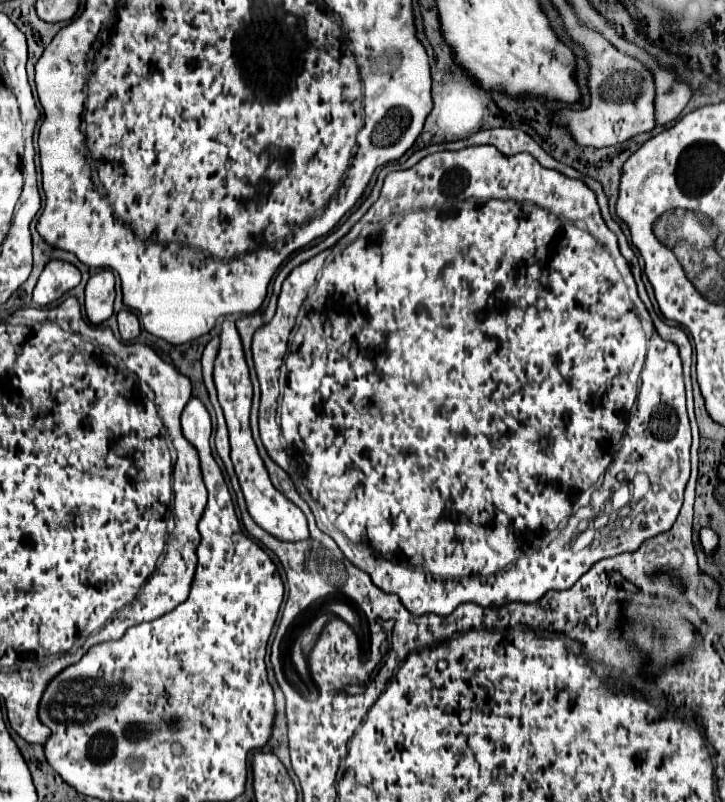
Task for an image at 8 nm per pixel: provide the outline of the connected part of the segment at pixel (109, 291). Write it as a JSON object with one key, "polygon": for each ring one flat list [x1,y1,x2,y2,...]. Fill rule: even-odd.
{"polygon":[[104,269,92,275,86,283,86,315,90,323,100,325,112,315,114,303,114,275]]}

